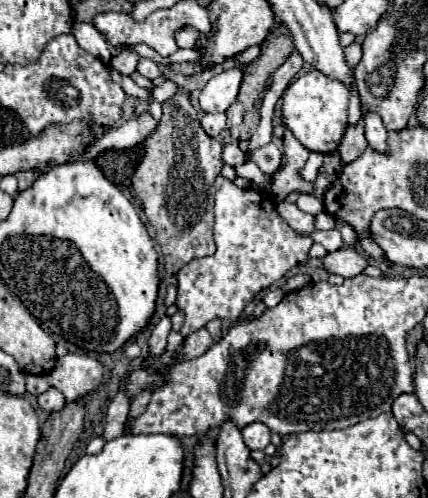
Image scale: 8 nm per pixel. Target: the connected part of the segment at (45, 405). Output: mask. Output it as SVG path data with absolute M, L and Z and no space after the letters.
M50 388L48 392L40 394L40 396L36 398L36 402L38 402L38 406L40 406L44 412L52 412L52 410L62 410L66 400L64 400L64 396L62 396L60 390Z

